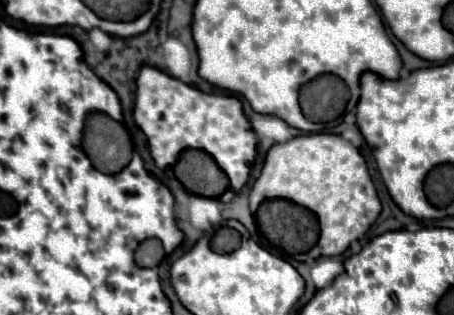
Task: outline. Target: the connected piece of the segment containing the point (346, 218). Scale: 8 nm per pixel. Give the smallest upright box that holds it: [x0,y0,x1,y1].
[249,133,381,259]

